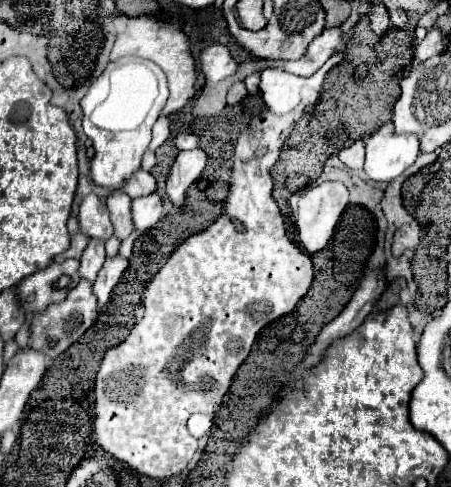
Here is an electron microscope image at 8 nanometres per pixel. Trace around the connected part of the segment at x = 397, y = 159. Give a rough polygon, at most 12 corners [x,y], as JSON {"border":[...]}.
{"border":[[372,133],[364,171],[392,181],[418,157],[416,135]]}

